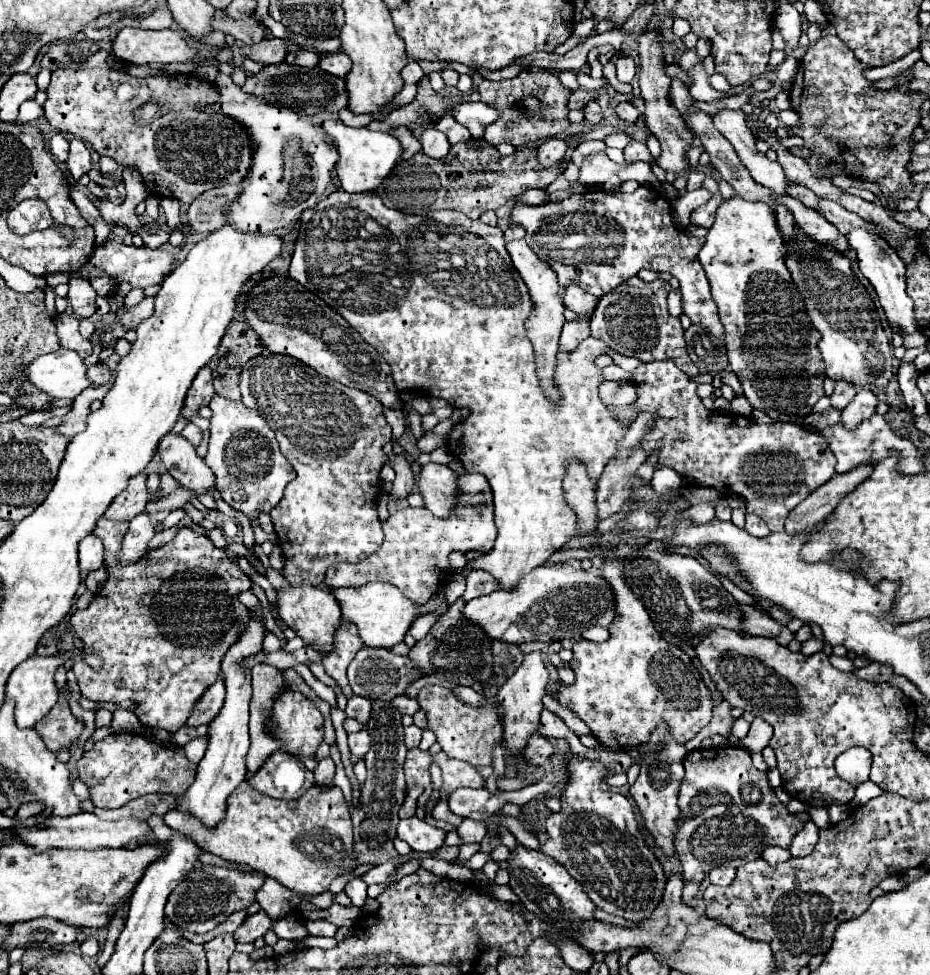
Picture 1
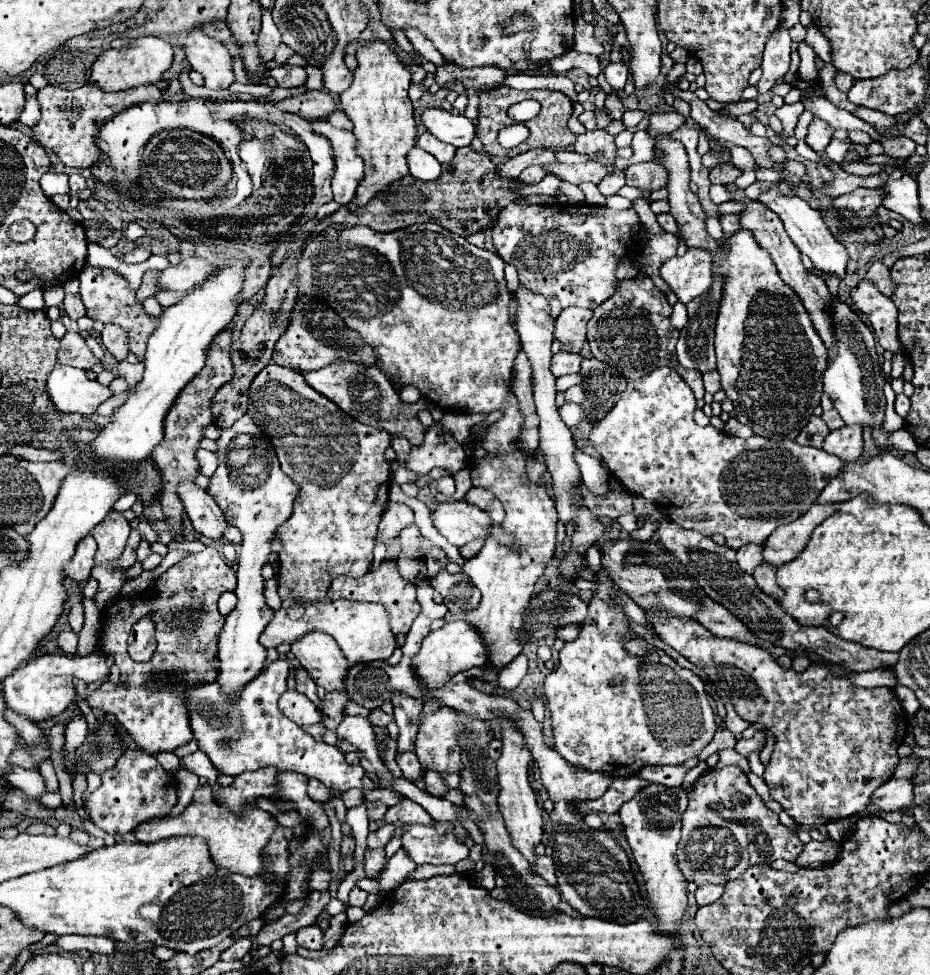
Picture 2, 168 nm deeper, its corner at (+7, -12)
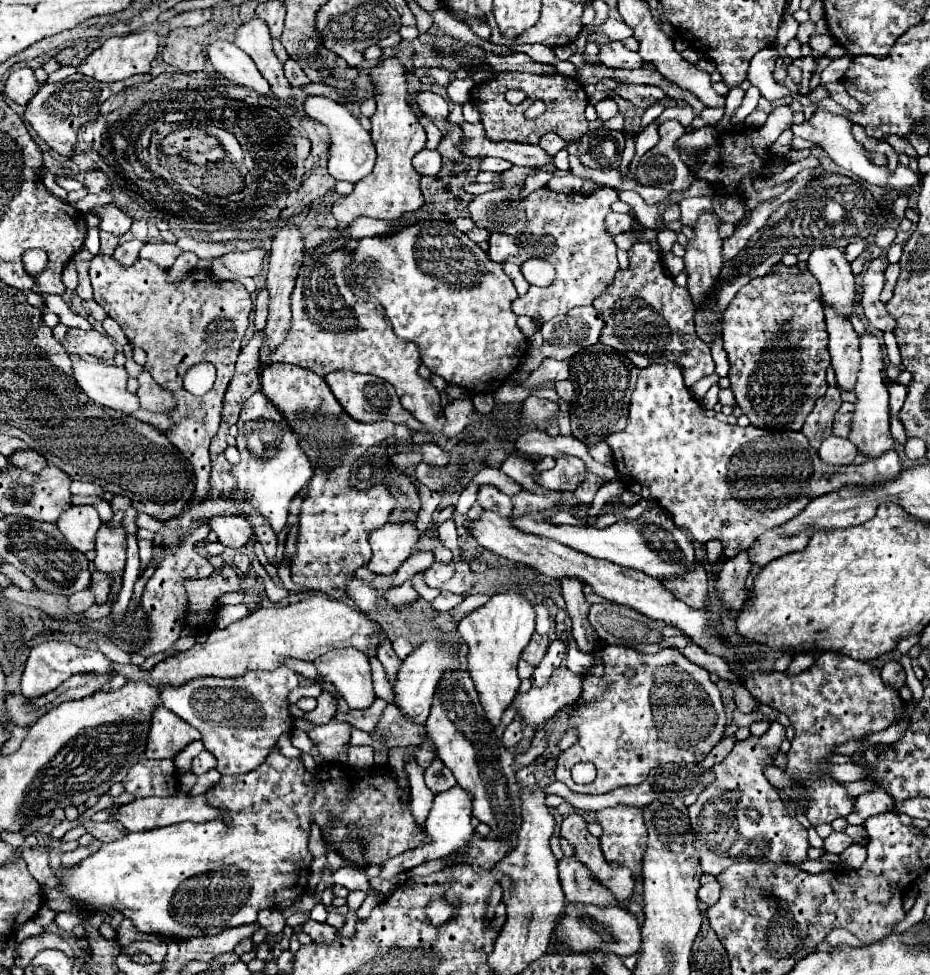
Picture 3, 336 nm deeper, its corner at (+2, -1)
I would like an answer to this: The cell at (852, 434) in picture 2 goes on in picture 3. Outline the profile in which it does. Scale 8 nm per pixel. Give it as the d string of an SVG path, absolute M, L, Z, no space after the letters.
M832 434L822 442L818 454L820 454L820 458L824 458L824 462L848 464L848 462L854 462L858 450L848 438L840 438L840 436Z

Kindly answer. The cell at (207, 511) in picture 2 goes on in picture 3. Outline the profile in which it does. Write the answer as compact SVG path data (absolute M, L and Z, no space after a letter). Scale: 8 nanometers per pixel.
M216 514L208 520L210 528L218 534L218 540L230 548L242 548L252 538L250 524L242 516Z

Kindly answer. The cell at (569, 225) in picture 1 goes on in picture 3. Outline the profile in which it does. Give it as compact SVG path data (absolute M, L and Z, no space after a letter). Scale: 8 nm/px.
M538 188L534 190L526 200L524 200L524 214L528 218L526 228L520 236L508 236L504 232L494 232L488 240L488 256L496 262L526 262L530 258L542 258L548 260L556 268L556 278L548 288L530 288L526 296L514 300L514 314L524 314L536 320L538 324L548 322L552 316L566 314L568 310L576 306L586 306L592 304L594 298L604 294L608 286L612 284L612 278L616 274L618 262L616 262L616 244L612 240L612 234L606 232L604 220L612 212L612 204L618 200L618 192L612 188L602 188L590 196L582 194L556 194L548 188Z

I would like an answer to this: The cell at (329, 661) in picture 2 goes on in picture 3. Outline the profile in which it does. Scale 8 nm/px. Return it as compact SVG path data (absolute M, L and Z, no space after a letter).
M338 648L338 650L330 650L326 654L322 654L320 658L314 660L314 666L318 670L320 680L314 682L312 686L306 686L304 696L318 696L322 690L322 682L332 682L336 686L336 690L340 692L340 696L348 702L350 708L356 710L366 710L372 702L374 702L374 690L372 690L372 676L370 676L370 662L368 656L362 654L356 648Z

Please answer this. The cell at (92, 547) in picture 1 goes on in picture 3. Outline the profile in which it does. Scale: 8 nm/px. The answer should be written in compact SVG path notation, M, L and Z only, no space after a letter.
M70 506L70 510L66 510L56 522L66 542L82 554L94 550L94 540L100 524L102 522L98 512L92 506Z

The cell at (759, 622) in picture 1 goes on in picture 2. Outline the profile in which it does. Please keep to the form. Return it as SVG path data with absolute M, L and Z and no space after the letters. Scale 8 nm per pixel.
M709 597L707 601L703 601L703 609L699 609L699 617L695 619L703 623L703 627L707 627L717 637L757 645L757 637L733 613L729 613L723 605L711 601Z

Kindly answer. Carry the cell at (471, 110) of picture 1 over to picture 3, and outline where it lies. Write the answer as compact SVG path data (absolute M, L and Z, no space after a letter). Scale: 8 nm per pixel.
M420 92L416 96L416 102L420 106L420 110L430 116L432 120L446 120L450 114L450 108L446 104L446 100L434 92Z

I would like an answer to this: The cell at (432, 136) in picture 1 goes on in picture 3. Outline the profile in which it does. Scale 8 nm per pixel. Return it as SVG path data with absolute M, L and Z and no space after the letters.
M424 148L424 150L420 150L420 152L416 154L416 158L414 158L412 162L414 162L416 170L418 170L420 174L426 174L426 176L434 176L434 174L438 174L440 168L442 168L442 158L440 158L438 150L428 150L428 148Z

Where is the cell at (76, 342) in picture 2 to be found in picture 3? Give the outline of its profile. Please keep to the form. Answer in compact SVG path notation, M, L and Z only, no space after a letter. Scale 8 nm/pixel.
M70 328L62 340L62 346L70 356L92 354L92 356L98 356L102 360L112 360L116 354L112 340L96 330L86 332L80 328Z

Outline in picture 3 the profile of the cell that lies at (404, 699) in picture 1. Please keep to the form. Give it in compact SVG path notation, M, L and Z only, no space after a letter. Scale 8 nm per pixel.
M376 698L374 704L368 710L350 710L348 714L340 714L336 712L336 718L344 718L346 722L350 722L354 728L364 730L364 732L372 732L384 712L384 708L388 706L388 702Z

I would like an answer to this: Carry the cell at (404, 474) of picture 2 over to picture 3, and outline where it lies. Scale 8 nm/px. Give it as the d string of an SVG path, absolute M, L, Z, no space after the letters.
M424 442L424 446L420 446L420 454L422 454L422 460L430 466L446 466L448 464L448 454L436 442Z

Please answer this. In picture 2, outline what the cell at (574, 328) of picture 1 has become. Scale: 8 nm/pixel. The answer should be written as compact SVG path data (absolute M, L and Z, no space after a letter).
M557 353L551 359L551 373L555 377L567 375L567 373L579 373L579 363L581 363L581 355L573 355L573 353Z

